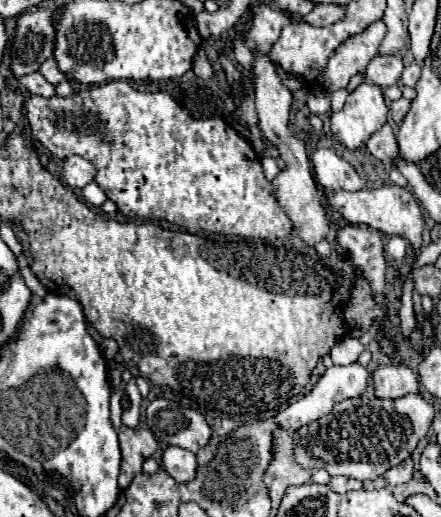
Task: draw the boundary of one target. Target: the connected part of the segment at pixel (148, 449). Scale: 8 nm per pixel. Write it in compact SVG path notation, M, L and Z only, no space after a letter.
M122 426L118 430L118 438L122 448L122 470L120 470L118 486L124 490L132 482L132 478L142 472L142 462L156 452L158 442L148 428Z

